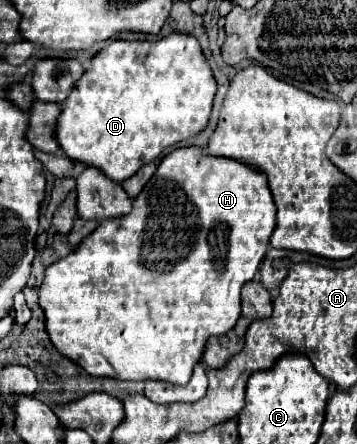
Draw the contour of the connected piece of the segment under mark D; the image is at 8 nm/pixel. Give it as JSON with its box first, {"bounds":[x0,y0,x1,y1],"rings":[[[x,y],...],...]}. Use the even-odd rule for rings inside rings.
{"bounds":[55,33,217,183],"rings":[[[171,33],[169,37],[163,37],[161,41],[155,41],[155,43],[149,43],[149,41],[113,41],[109,43],[103,51],[99,51],[95,57],[93,57],[93,65],[91,69],[87,69],[83,73],[83,77],[77,81],[77,85],[73,87],[73,91],[69,93],[69,97],[63,101],[61,105],[61,115],[57,117],[57,125],[55,125],[55,139],[61,147],[61,151],[71,159],[71,161],[79,161],[83,165],[91,165],[91,167],[97,167],[101,173],[105,173],[111,181],[115,183],[123,183],[125,179],[133,177],[145,163],[151,163],[155,161],[161,151],[165,147],[171,147],[183,139],[189,139],[193,135],[197,135],[199,131],[203,131],[207,127],[207,121],[209,121],[209,115],[211,115],[211,107],[213,107],[213,97],[215,97],[215,91],[217,91],[217,83],[213,79],[213,71],[207,63],[207,59],[203,57],[203,51],[199,47],[199,41],[195,37],[185,37],[183,33]]]}

